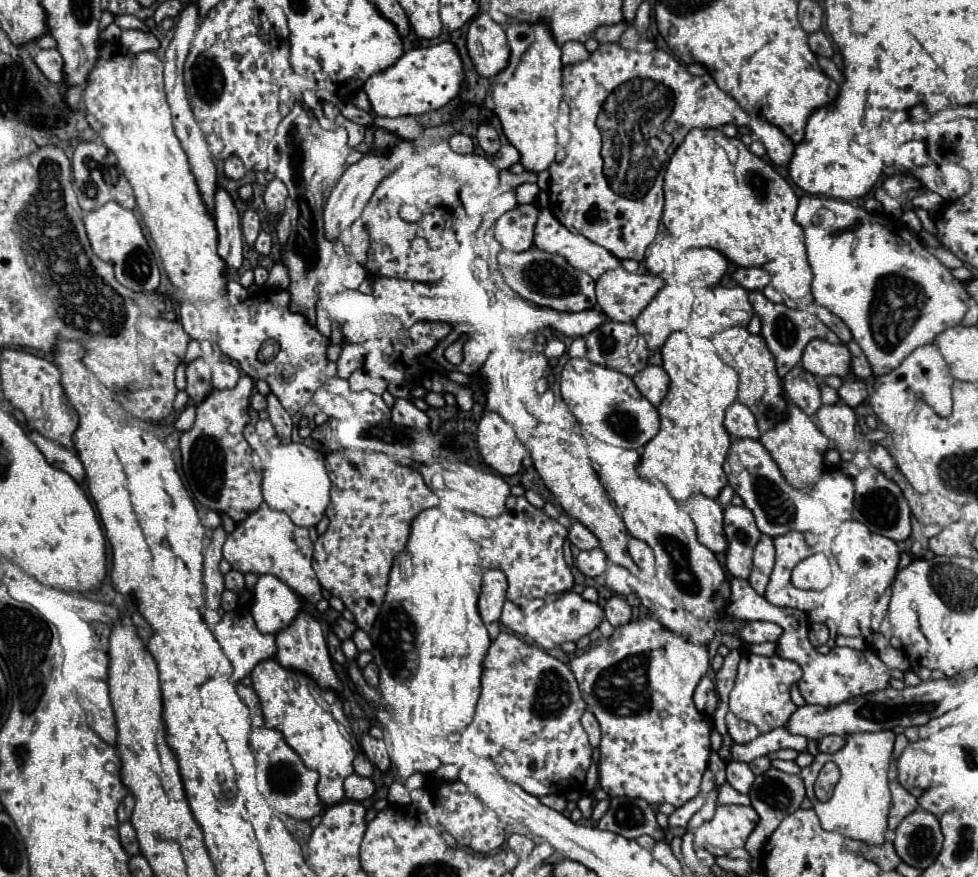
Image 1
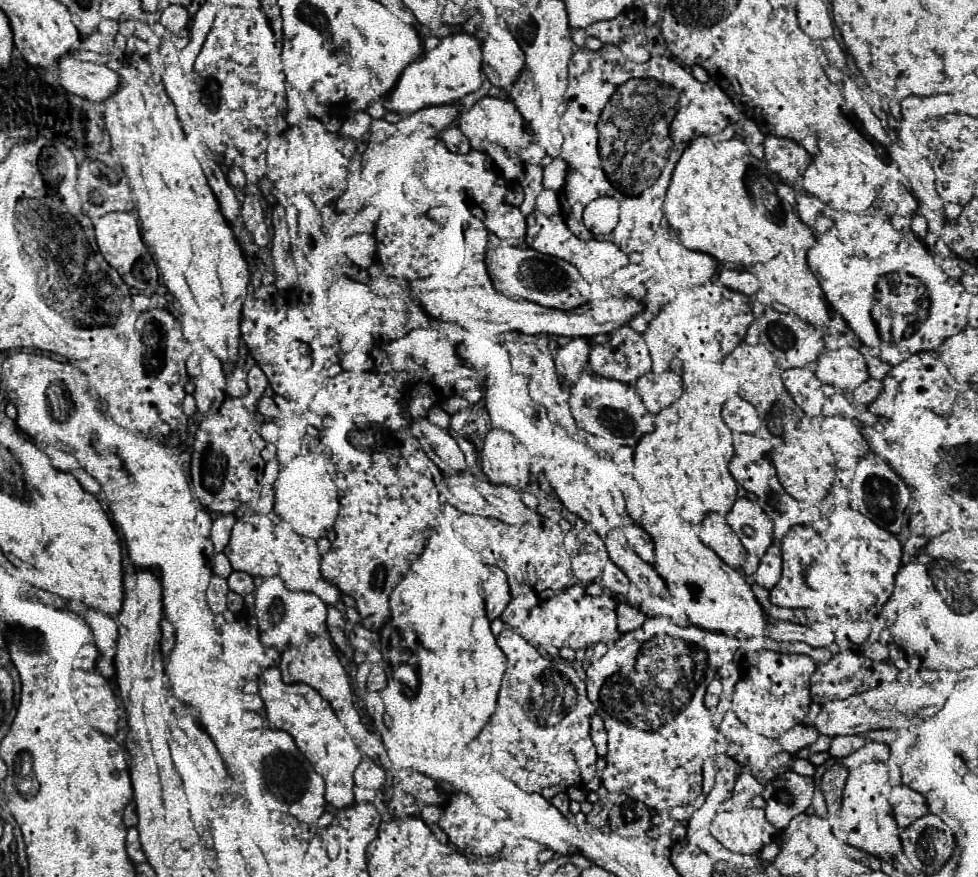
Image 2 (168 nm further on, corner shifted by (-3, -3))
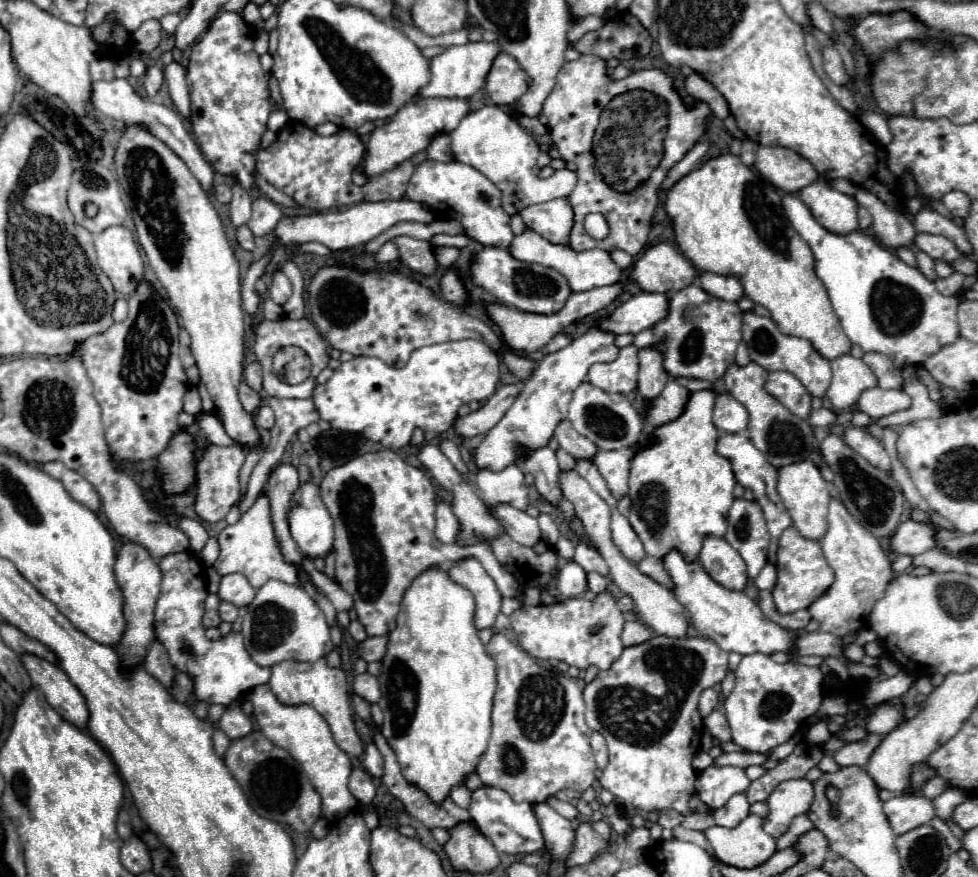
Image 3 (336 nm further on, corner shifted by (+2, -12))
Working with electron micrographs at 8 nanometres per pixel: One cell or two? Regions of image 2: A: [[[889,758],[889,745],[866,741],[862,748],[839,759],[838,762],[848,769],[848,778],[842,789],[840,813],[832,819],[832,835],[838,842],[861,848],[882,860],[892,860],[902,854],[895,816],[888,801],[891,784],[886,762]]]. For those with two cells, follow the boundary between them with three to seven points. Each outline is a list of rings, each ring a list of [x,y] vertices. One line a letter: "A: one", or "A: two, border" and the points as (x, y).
A: one

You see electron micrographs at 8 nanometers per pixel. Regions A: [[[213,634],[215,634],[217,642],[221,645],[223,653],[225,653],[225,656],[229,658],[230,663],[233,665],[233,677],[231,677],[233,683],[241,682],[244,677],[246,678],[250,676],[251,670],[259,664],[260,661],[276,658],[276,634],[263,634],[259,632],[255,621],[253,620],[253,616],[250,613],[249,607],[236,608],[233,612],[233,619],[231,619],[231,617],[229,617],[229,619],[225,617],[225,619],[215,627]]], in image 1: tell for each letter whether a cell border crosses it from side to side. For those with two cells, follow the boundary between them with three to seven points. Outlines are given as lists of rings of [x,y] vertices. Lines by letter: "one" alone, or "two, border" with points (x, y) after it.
A: one

